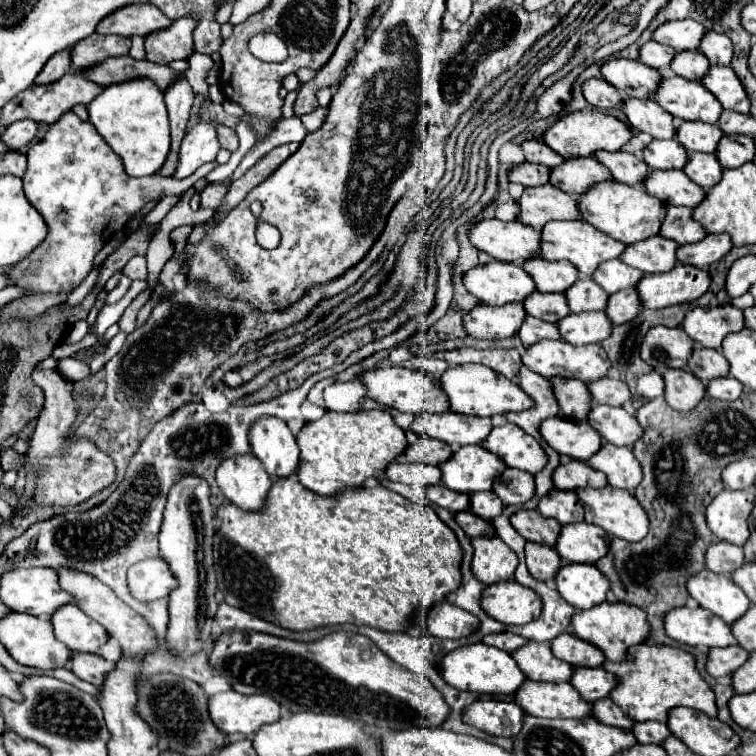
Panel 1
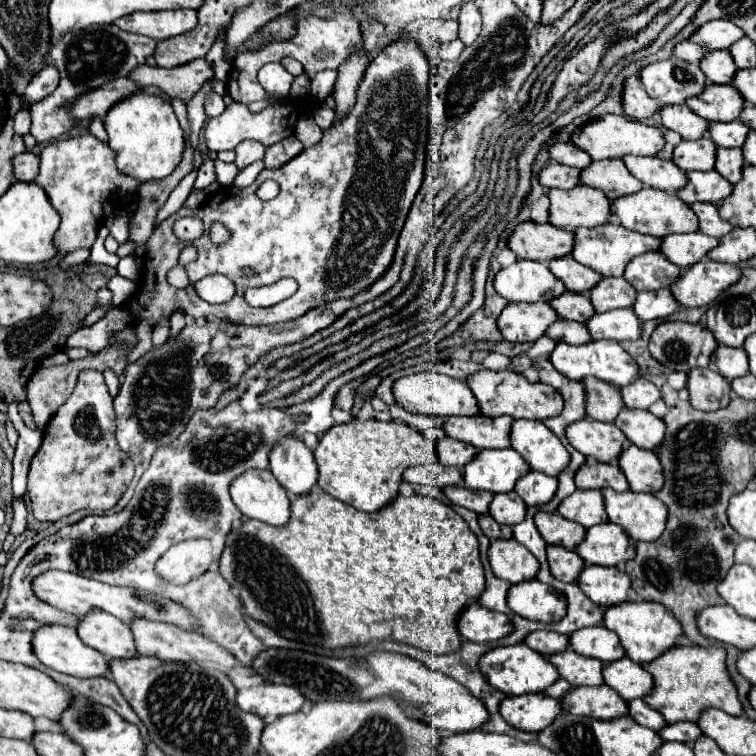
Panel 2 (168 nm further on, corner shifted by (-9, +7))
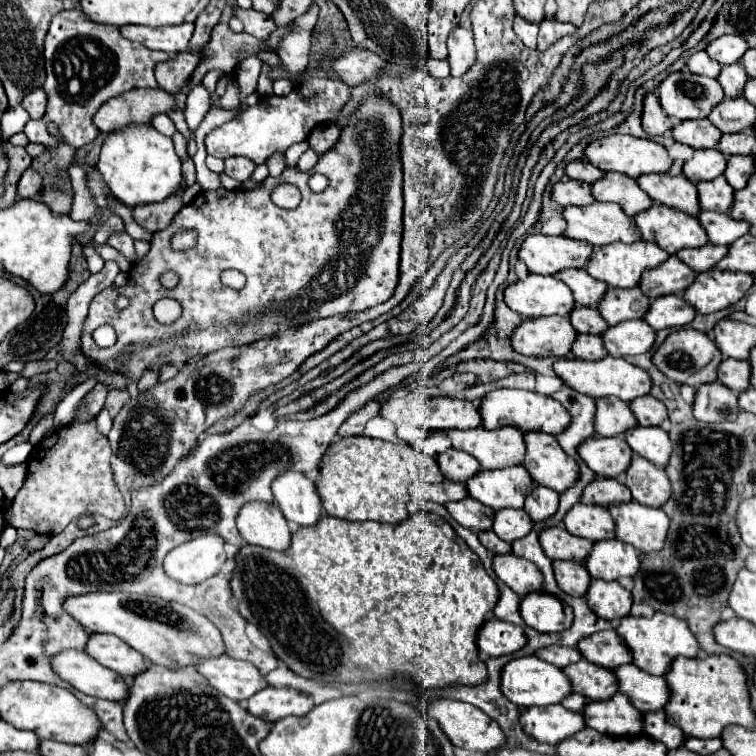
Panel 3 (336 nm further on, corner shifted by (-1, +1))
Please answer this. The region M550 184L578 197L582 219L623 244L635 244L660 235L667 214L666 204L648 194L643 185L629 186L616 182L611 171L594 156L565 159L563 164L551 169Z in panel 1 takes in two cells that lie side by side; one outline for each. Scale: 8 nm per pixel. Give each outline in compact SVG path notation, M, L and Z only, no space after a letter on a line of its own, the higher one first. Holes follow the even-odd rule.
M594 156L584 157L582 159L565 159L563 164L552 168L550 174L550 184L566 194L575 197L586 195L586 193L591 191L591 188L607 181L613 181L611 171L606 166L603 166Z
M615 179L597 184L586 195L579 196L578 203L582 219L626 245L660 235L667 214L666 204L648 194L643 185L629 186Z

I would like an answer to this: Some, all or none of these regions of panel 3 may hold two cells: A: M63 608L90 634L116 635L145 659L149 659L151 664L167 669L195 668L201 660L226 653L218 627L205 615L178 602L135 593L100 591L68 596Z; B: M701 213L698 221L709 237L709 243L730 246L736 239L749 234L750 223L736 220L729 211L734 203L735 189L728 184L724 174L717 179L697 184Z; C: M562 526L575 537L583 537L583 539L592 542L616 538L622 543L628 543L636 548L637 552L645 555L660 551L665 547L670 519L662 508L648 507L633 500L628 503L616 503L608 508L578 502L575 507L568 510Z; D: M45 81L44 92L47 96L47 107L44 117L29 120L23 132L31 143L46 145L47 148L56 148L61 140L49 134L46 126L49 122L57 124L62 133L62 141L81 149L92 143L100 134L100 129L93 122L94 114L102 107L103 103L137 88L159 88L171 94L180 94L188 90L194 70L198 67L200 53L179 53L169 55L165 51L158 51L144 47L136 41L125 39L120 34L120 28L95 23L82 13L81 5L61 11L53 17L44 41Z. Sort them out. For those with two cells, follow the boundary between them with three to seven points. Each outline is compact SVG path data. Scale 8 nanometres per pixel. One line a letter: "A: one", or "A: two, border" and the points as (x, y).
A: one
B: two, border (701, 210), (716, 210), (728, 214)
C: two, border (608, 508), (607, 511), (615, 522), (615, 537)
D: two, border (172, 57), (160, 62), (154, 68), (154, 77), (159, 87)

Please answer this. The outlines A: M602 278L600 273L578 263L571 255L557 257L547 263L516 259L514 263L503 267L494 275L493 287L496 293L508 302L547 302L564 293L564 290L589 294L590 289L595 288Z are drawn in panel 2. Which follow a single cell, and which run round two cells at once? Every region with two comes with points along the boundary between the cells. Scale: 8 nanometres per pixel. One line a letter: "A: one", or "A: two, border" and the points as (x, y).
A: two, border (547, 263), (547, 268), (566, 289)

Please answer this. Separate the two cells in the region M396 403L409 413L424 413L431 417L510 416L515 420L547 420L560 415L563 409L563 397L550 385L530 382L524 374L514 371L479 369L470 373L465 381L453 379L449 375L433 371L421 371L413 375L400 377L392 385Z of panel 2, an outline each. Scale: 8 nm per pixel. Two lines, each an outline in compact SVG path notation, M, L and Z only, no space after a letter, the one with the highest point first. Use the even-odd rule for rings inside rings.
M479 369L470 373L463 381L472 390L480 414L485 417L510 416L515 420L547 420L560 415L563 409L563 397L550 385L530 382L524 374L514 371Z
M421 371L413 375L400 377L392 385L396 403L409 413L424 413L431 417L475 416L480 414L477 401L467 385L459 379L433 371Z

